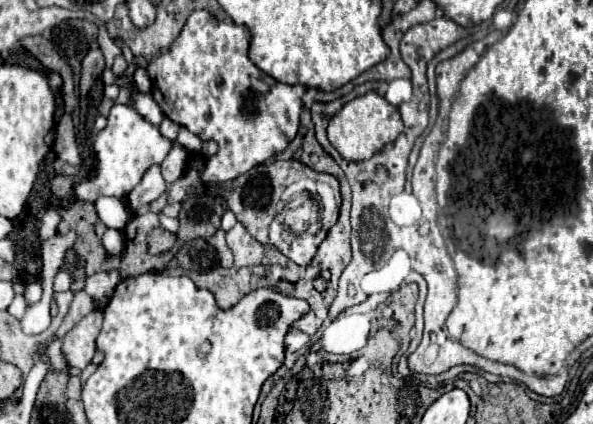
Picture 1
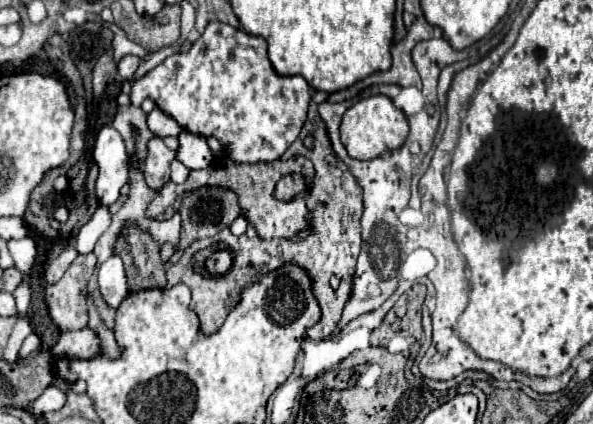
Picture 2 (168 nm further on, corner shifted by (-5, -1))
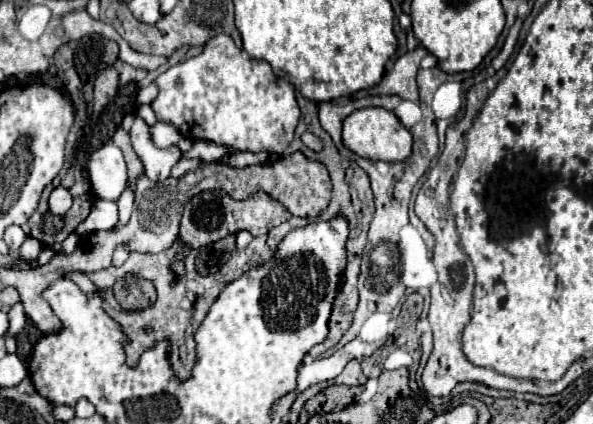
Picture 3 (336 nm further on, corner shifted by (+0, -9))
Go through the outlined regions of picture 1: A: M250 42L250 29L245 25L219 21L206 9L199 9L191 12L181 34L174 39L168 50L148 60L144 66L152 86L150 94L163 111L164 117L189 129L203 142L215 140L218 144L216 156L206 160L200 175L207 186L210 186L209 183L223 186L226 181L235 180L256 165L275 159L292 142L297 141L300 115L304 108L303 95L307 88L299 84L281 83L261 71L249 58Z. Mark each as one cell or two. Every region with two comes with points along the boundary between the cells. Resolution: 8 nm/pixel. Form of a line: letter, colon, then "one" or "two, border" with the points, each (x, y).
A: one

